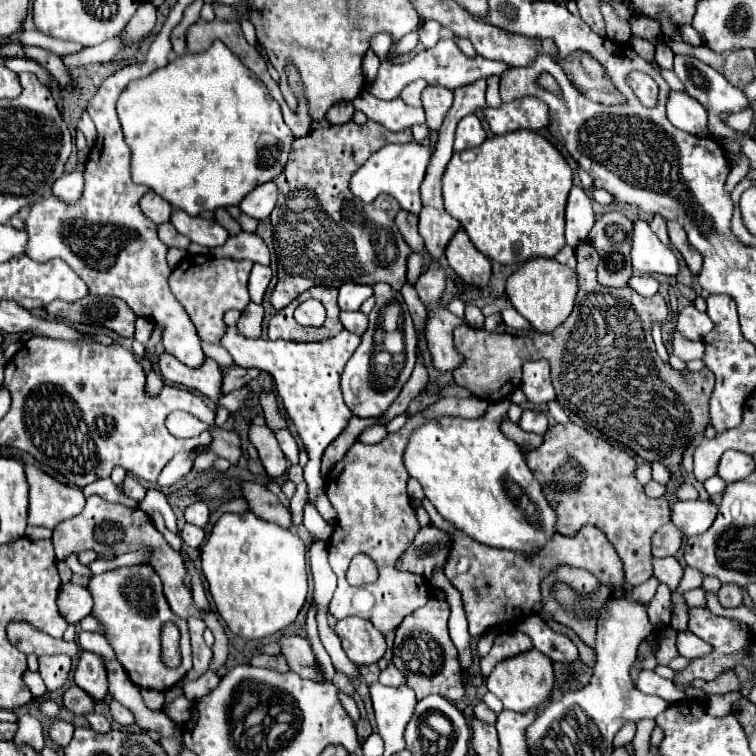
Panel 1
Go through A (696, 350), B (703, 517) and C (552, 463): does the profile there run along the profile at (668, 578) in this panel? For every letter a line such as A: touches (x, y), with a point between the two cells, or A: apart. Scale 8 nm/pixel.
A: apart
B: apart
C: touches (652, 566)

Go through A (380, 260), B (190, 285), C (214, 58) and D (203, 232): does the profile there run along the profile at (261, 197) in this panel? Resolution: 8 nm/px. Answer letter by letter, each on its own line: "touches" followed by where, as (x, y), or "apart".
A: touches (277, 197)
B: apart
C: touches (254, 188)
D: apart

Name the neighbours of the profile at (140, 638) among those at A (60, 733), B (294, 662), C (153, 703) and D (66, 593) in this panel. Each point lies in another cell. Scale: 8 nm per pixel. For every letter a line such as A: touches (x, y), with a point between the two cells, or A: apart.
A: apart
B: apart
C: touches (152, 689)
D: touches (92, 599)

